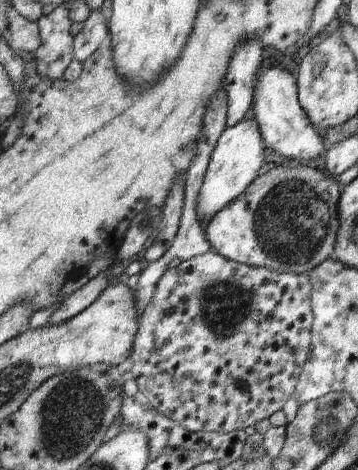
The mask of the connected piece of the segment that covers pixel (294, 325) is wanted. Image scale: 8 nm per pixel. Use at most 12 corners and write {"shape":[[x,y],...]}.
{"shape":[[214,251],[159,278],[128,377],[190,432],[283,409],[311,284]]}

